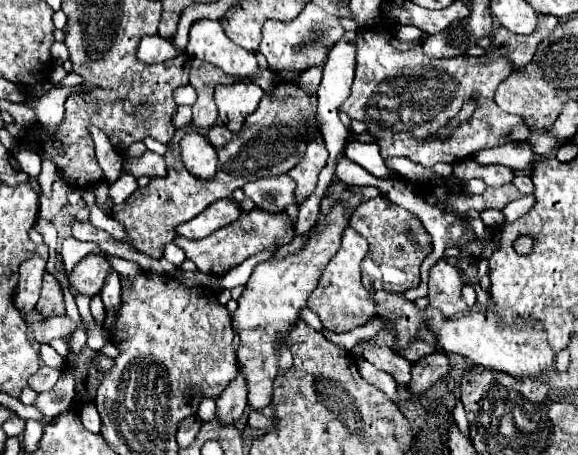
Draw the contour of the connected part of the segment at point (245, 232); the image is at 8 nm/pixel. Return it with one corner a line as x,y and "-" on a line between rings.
253,208
249,214
243,214
239,220
231,222
229,226
223,226
223,230
215,230
213,234
201,238
201,240
189,240
183,236
175,236
173,244
177,244
189,260
195,262
197,270
213,276
223,276
227,270
239,266
243,260
247,260
253,254
259,254
263,250
269,250
273,246
283,246
293,240
293,224
287,214
265,214
263,210

